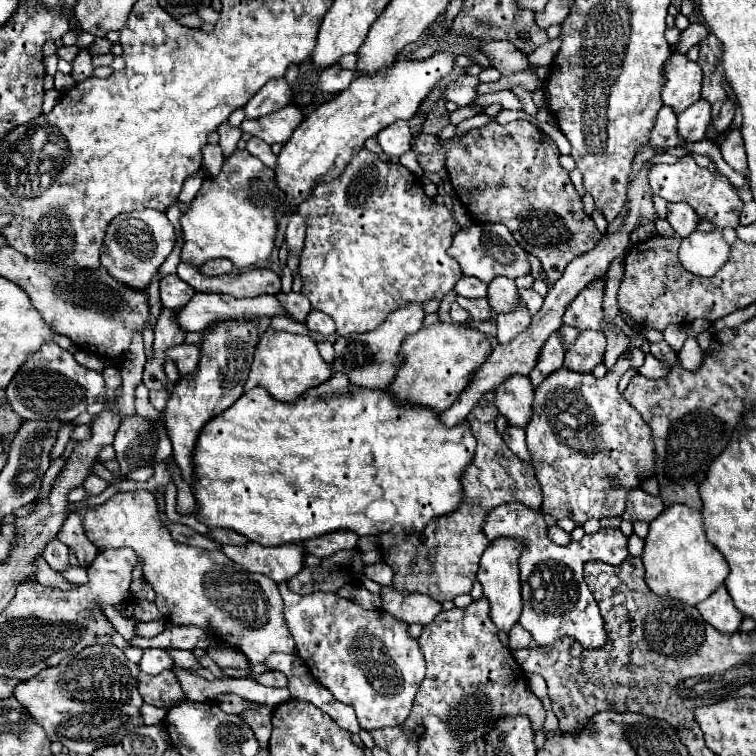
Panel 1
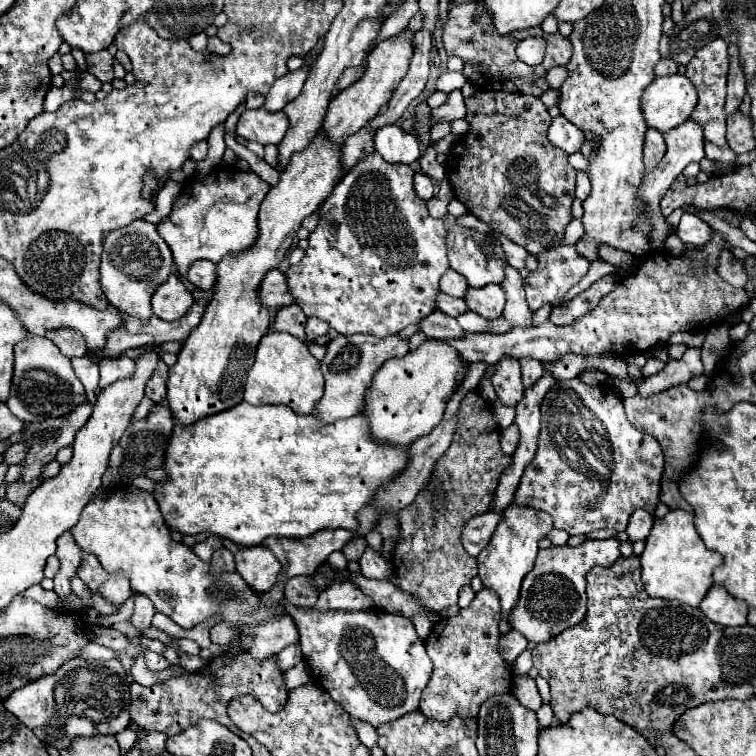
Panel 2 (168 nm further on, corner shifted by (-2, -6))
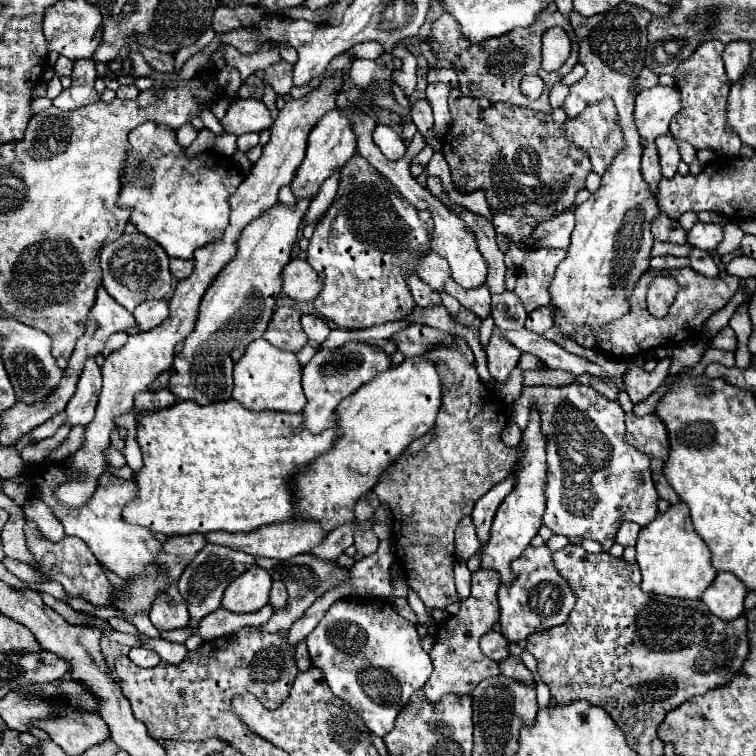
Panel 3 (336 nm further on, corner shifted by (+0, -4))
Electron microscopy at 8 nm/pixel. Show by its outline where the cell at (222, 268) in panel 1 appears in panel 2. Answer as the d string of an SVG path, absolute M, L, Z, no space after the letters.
M195 261L195 265L191 265L191 269L187 271L185 277L197 289L209 291L213 287L213 283L215 283L215 277L217 277L215 263L211 263L211 261Z

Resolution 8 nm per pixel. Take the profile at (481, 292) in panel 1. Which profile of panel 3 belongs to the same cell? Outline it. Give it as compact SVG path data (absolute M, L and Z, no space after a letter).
M431 251L425 255L425 259L421 259L421 271L417 271L417 275L437 293L443 293L445 281L451 277L451 269L449 263L445 263L445 259L441 259L437 253Z

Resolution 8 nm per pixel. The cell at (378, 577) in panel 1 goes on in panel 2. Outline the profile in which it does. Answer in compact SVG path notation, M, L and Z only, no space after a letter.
M371 547L365 549L365 553L359 559L359 565L361 565L361 573L367 579L385 579L391 573L391 569L393 569L391 563L387 559L383 559L381 553L377 553Z

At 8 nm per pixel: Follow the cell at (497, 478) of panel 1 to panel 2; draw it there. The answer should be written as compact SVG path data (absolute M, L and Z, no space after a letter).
M477 391L465 395L449 453L437 461L433 477L415 501L399 511L399 541L393 559L399 587L437 613L455 605L459 589L477 575L477 561L465 553L459 535L467 519L491 509L499 475L511 463L511 457L499 447L499 431L485 405Z

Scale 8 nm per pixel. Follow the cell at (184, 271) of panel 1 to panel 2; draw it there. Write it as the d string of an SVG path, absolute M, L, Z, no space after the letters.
M271 269L259 289L259 299L265 307L285 307L293 305L295 299L287 289L287 277L279 269Z

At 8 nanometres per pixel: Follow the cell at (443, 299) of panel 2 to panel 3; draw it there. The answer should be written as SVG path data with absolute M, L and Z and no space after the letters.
M409 275L409 287L413 291L413 297L415 297L415 303L419 307L437 307L441 305L441 297L437 291L433 291L427 283L423 283L419 277L415 275Z

